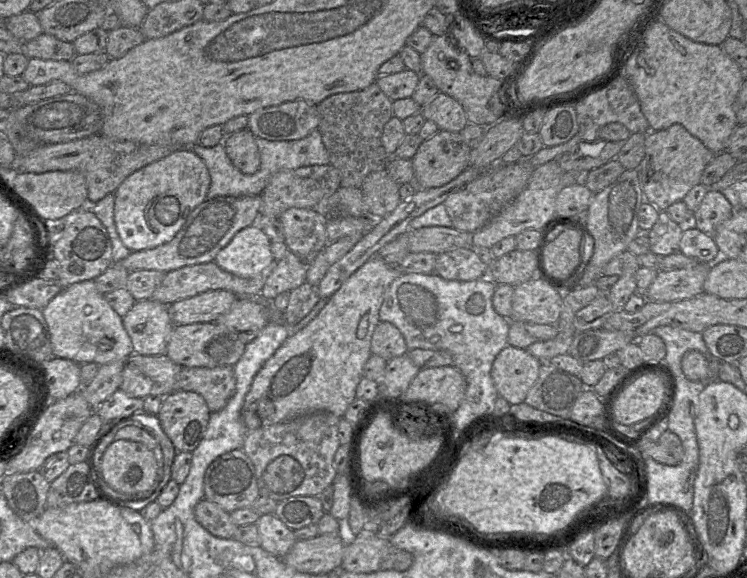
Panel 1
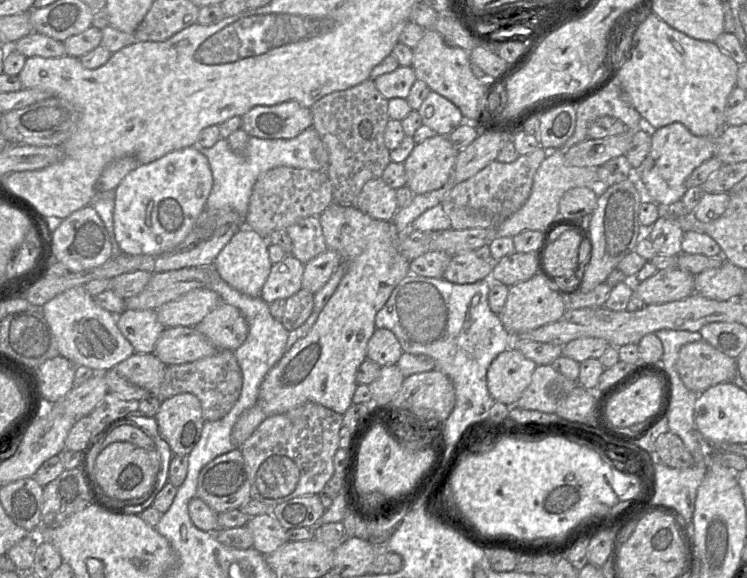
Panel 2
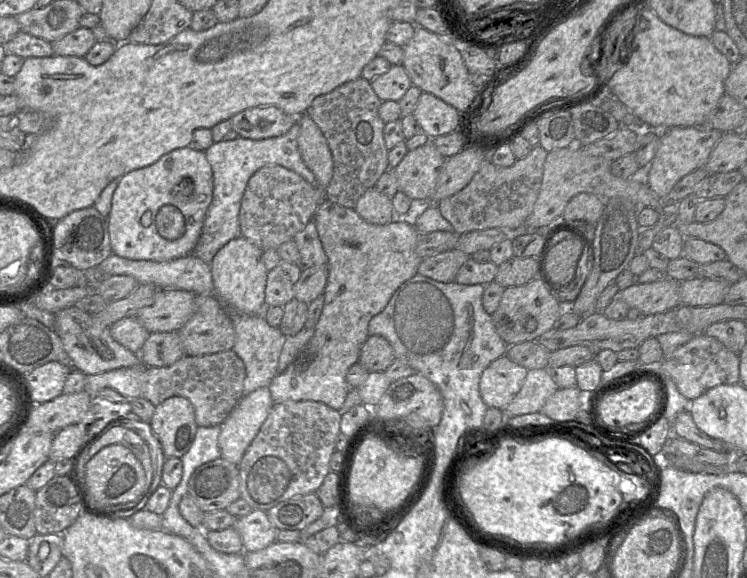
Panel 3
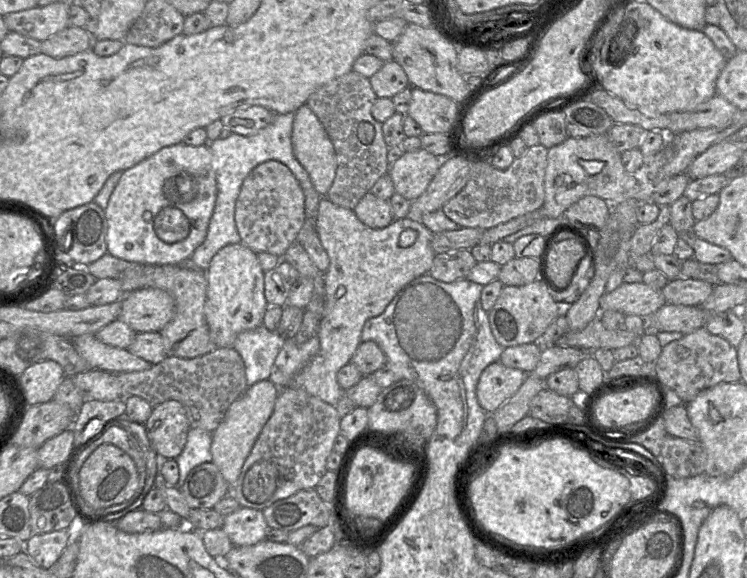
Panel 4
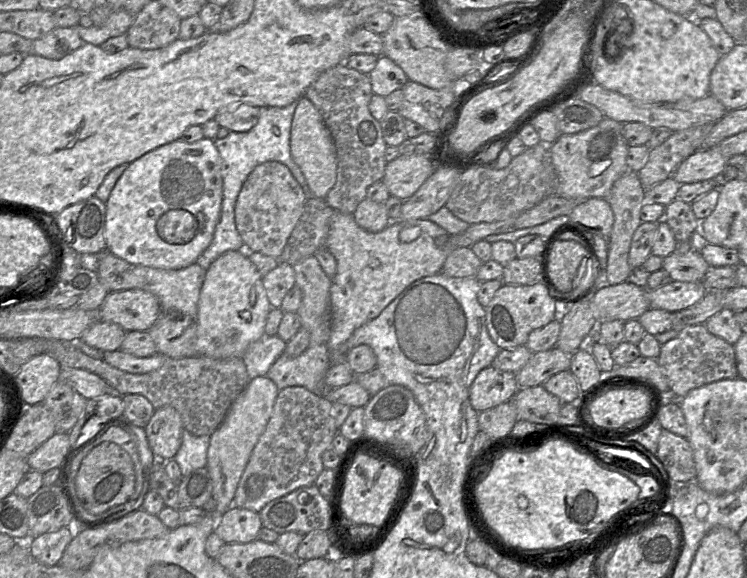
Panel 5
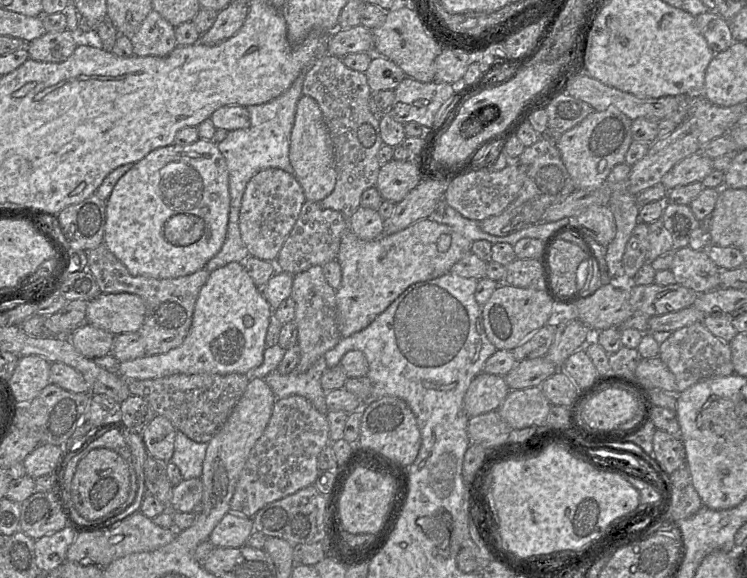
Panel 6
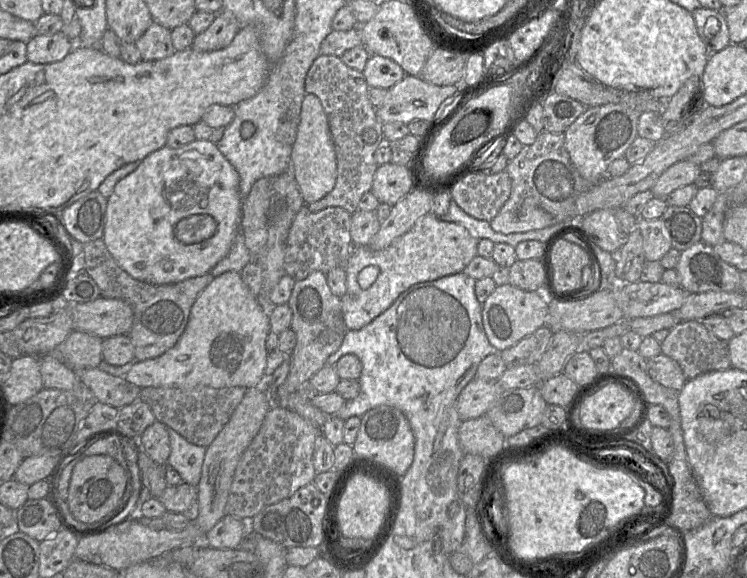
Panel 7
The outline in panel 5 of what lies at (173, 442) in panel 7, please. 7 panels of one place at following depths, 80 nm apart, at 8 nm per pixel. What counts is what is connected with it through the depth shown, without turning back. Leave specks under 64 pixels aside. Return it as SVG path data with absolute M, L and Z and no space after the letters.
M184 429L181 446L173 457L179 464L183 477L206 466L210 437L209 435L195 436Z

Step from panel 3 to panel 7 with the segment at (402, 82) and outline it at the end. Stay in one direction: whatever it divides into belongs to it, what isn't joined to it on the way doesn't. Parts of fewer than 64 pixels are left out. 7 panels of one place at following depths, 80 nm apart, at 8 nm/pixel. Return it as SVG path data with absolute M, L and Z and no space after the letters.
M371 55L363 74L368 87L390 89L400 82L406 73L402 67L390 58Z

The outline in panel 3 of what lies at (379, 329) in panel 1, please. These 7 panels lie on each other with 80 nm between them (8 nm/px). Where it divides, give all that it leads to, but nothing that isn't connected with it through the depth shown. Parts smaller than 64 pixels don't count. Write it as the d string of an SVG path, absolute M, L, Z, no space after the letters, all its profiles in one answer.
M369 336L364 343L359 363L369 372L385 372L396 360L391 344L382 336Z

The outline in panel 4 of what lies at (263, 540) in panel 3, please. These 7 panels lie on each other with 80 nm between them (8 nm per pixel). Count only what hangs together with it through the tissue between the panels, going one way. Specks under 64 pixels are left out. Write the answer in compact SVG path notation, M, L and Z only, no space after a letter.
M241 507L224 516L221 529L234 546L249 546L266 539L269 526L261 510Z

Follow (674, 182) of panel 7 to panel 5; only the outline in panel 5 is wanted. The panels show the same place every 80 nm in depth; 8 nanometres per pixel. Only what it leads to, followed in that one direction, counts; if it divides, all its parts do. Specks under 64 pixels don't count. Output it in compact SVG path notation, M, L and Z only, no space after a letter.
M717 146L698 150L682 161L672 177L680 184L714 179L727 165L728 157Z

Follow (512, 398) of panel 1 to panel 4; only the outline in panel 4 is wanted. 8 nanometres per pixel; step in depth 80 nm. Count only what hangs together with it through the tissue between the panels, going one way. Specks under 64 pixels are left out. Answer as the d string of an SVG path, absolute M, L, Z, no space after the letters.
M500 361L491 363L482 372L477 388L480 406L493 413L520 388L527 373L503 365Z

